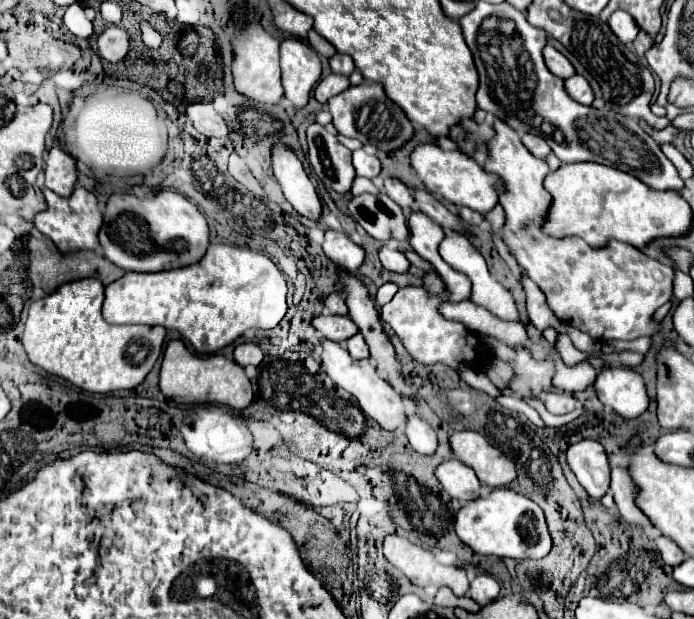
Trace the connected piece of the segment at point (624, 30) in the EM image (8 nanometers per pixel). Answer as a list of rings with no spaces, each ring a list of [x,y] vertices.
[[[618,9],[618,11],[612,13],[608,25],[610,25],[610,29],[616,33],[616,37],[618,37],[622,43],[632,43],[632,41],[636,39],[638,31],[640,31],[638,25],[634,23],[634,17],[632,17],[630,13],[622,11],[622,9]]]

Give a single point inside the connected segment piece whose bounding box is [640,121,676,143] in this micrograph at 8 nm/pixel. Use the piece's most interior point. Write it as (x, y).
(669, 133)

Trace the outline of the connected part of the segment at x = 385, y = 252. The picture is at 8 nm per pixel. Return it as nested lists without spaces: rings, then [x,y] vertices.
[[[390,247],[380,249],[380,261],[388,271],[394,271],[394,273],[404,273],[410,267],[410,261],[406,259],[406,255],[402,251],[390,249]]]

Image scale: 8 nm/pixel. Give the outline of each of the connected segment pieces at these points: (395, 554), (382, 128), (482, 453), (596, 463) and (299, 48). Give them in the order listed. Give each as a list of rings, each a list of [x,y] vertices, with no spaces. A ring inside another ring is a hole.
[[[388,535],[384,539],[384,557],[418,587],[446,585],[454,591],[454,595],[464,595],[468,591],[468,579],[462,567],[438,563],[432,551],[422,549],[404,537]]]
[[[364,81],[358,87],[348,87],[346,91],[342,91],[342,95],[330,99],[328,107],[338,133],[362,141],[366,149],[378,149],[382,145],[382,151],[394,151],[402,147],[414,133],[412,121],[404,115],[402,109],[398,115],[398,105],[386,97],[380,83]]]
[[[460,431],[450,437],[450,447],[454,455],[470,465],[480,483],[488,487],[506,487],[516,481],[516,465],[498,447],[490,445],[476,431]]]
[[[592,439],[578,441],[568,447],[566,463],[588,495],[600,501],[610,485],[610,465],[604,447]]]
[[[296,37],[284,39],[280,43],[280,69],[284,95],[294,107],[304,107],[322,73],[318,53]]]

